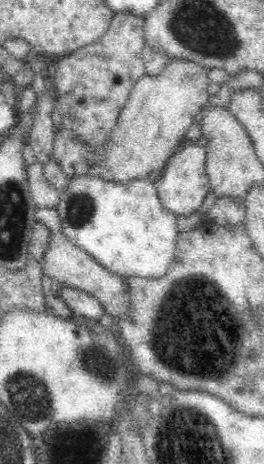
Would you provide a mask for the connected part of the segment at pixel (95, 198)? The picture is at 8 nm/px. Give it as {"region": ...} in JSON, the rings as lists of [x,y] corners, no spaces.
{"region":[[[93,175],[76,176],[70,179],[68,188],[59,196],[56,210],[61,218],[63,234],[69,241],[120,278],[164,278],[166,270],[176,258],[176,238],[181,230],[176,225],[177,216],[164,208],[155,183],[149,181],[148,177],[118,184],[94,178]]]}

